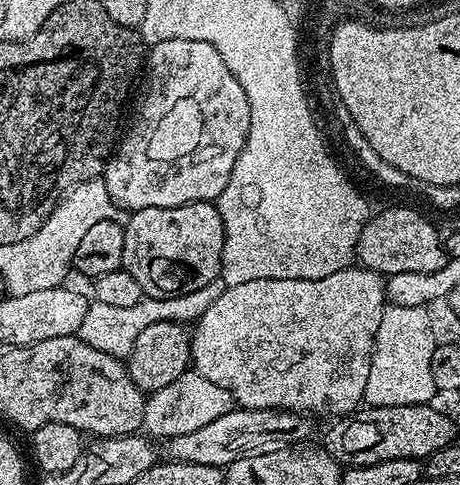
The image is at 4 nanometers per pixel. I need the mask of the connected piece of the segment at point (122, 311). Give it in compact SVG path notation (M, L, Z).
M222 276L207 283L204 287L195 291L187 292L185 295L173 297L144 297L131 307L107 306L105 303L94 300L87 306L85 319L82 320L78 337L89 343L97 351L111 354L114 357L125 359L133 349L133 343L141 331L145 330L152 323L177 322L179 324L190 324L197 321L200 315L209 309L210 304L223 295L227 290L227 284Z

